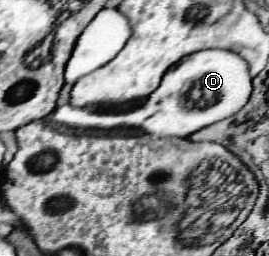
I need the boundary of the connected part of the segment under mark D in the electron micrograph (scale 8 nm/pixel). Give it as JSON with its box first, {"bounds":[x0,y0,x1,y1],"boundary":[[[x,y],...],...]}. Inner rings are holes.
{"bounds":[52,49,252,137],"boundary":[[[204,49],[184,57],[178,65],[170,67],[162,77],[160,87],[148,97],[146,105],[126,113],[94,113],[86,107],[62,105],[52,113],[52,121],[72,129],[114,129],[114,127],[138,127],[150,135],[158,137],[190,137],[192,133],[232,117],[238,113],[252,93],[252,79],[248,75],[248,63],[232,53],[222,49]]]}

